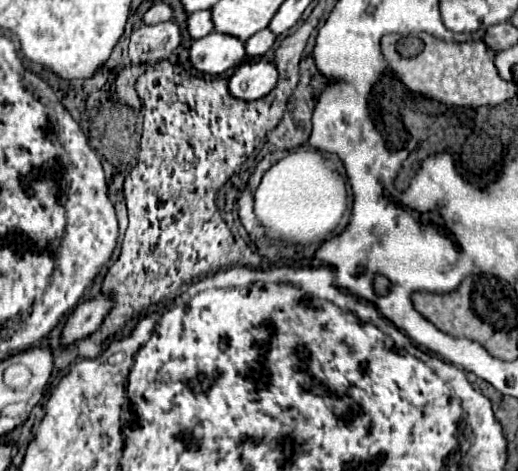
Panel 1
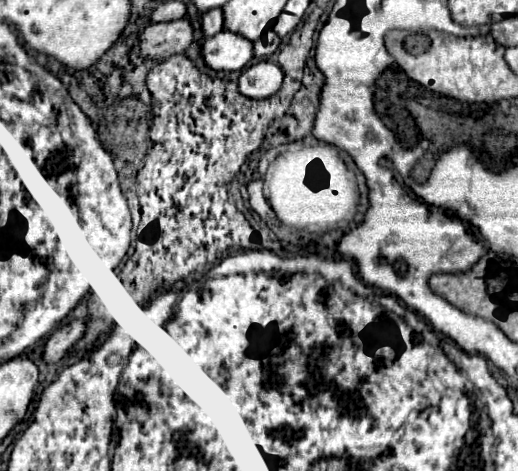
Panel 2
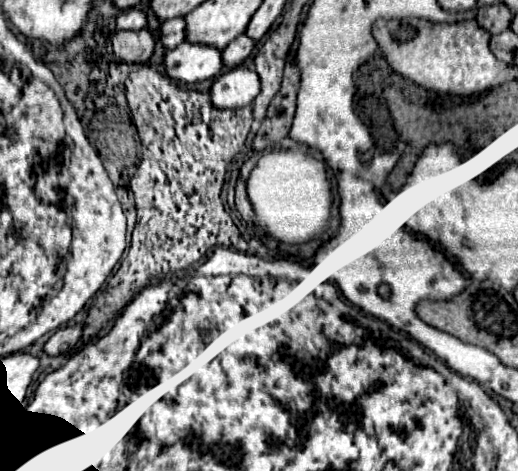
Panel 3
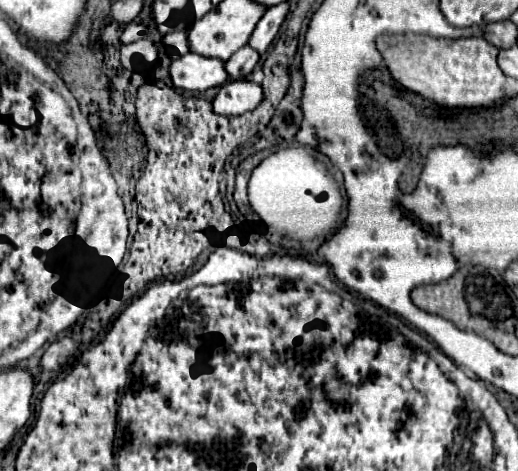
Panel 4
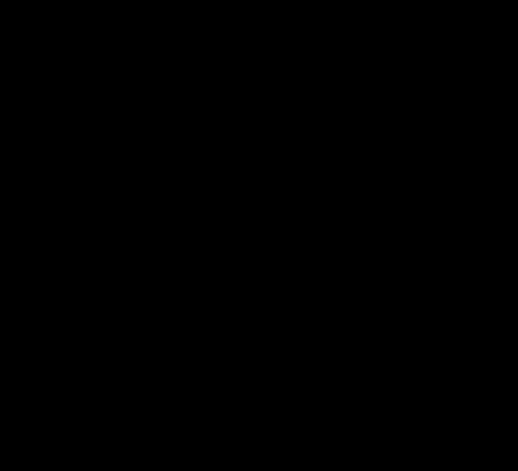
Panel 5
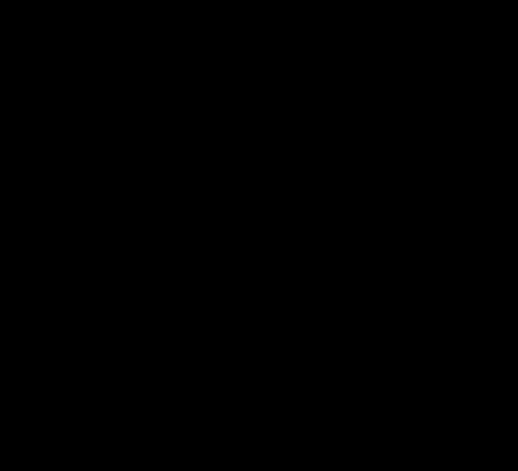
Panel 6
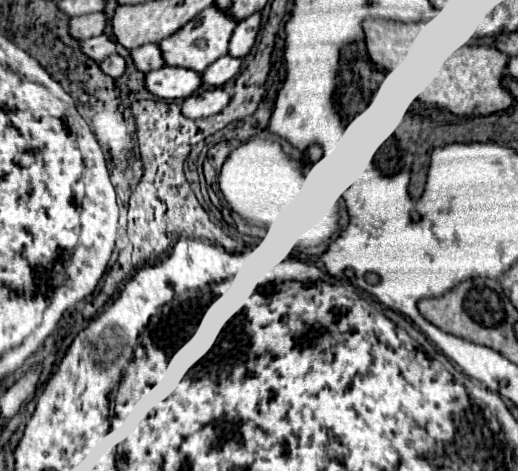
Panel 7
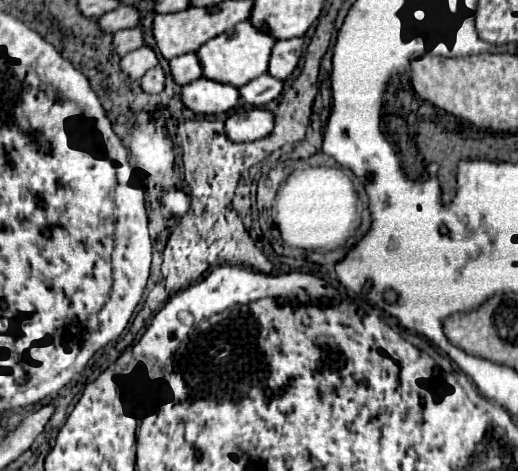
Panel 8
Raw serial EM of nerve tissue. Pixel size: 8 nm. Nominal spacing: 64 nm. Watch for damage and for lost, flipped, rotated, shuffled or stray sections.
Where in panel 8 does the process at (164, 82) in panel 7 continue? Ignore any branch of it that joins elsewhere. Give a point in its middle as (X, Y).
(205, 97)

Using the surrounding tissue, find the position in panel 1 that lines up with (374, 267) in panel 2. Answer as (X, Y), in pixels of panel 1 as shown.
(348, 276)

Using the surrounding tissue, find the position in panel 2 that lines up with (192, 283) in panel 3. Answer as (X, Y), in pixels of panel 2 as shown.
(202, 286)

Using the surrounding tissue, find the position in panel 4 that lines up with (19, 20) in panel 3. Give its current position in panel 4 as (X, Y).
(28, 32)

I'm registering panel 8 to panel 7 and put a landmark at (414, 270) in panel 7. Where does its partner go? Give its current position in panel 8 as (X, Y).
(440, 285)

